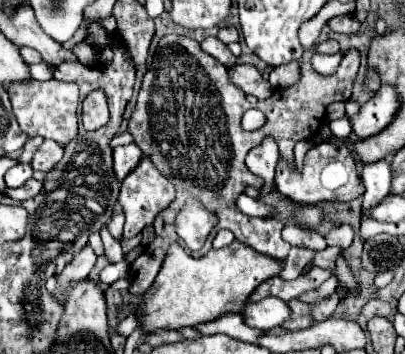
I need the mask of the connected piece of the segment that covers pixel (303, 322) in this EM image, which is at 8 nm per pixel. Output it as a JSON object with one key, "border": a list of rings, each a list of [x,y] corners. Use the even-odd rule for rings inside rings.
{"border":[[[298,299],[288,301],[288,305],[290,305],[292,315],[290,315],[290,321],[286,325],[282,325],[282,327],[286,327],[288,331],[300,331],[300,329],[310,327],[310,323],[312,323],[312,319],[310,319],[310,305],[306,305],[306,303],[298,301]]]}

